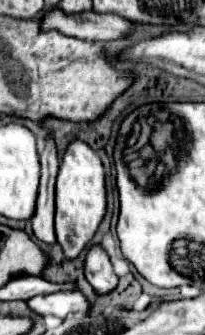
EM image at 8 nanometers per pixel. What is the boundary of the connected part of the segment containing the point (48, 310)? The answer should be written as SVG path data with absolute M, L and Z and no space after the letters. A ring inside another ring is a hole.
M53 292L43 296L33 296L27 306L39 316L65 318L67 314L87 314L89 302L81 292Z

